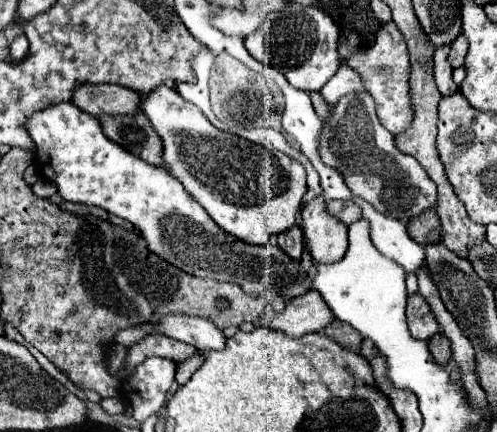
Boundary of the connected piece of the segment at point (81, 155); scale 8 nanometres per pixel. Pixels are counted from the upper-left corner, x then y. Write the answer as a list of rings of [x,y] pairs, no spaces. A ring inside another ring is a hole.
[[[62,102],[56,106],[50,106],[42,112],[36,112],[28,120],[28,132],[32,140],[36,142],[36,166],[42,172],[44,178],[52,180],[58,186],[58,192],[64,200],[70,202],[84,202],[104,208],[106,212],[112,212],[128,222],[132,222],[136,228],[140,228],[142,236],[148,242],[148,248],[164,258],[166,262],[174,264],[176,268],[198,276],[198,278],[210,278],[216,282],[232,282],[238,284],[246,294],[250,296],[262,296],[266,292],[274,292],[282,296],[286,302],[294,300],[310,290],[310,276],[306,270],[302,270],[298,260],[292,260],[286,252],[278,248],[276,242],[268,242],[264,246],[252,246],[246,244],[232,234],[224,232],[210,214],[198,206],[194,198],[184,190],[182,182],[168,174],[166,168],[150,166],[148,162],[142,162],[142,158],[136,158],[116,142],[104,136],[102,126],[98,118],[78,110],[72,102]]]

